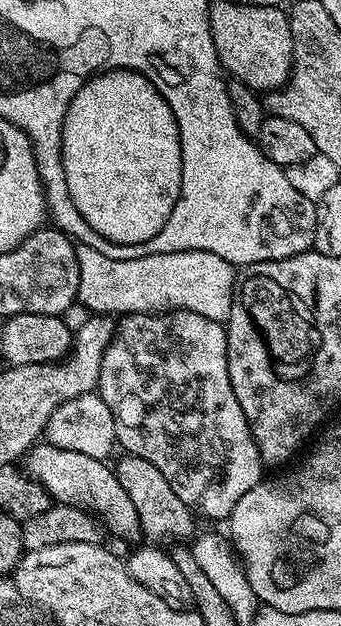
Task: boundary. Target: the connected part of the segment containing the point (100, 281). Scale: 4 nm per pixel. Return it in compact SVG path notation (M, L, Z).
M77 246L79 260L78 303L101 316L124 316L141 313L166 313L170 310L185 310L206 316L219 323L226 323L233 307L236 291L237 270L223 257L202 250L184 250L183 252L152 253L151 256L135 257L131 260L119 260L103 255L90 246Z

